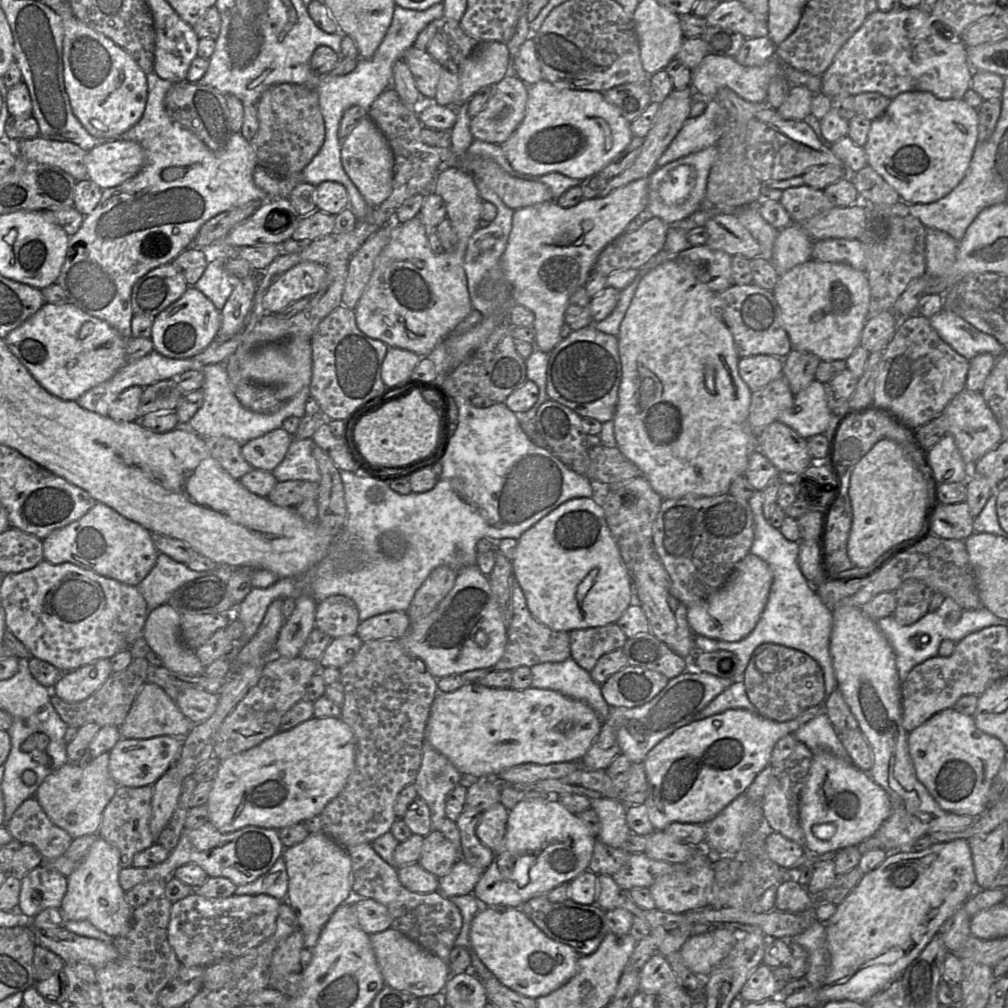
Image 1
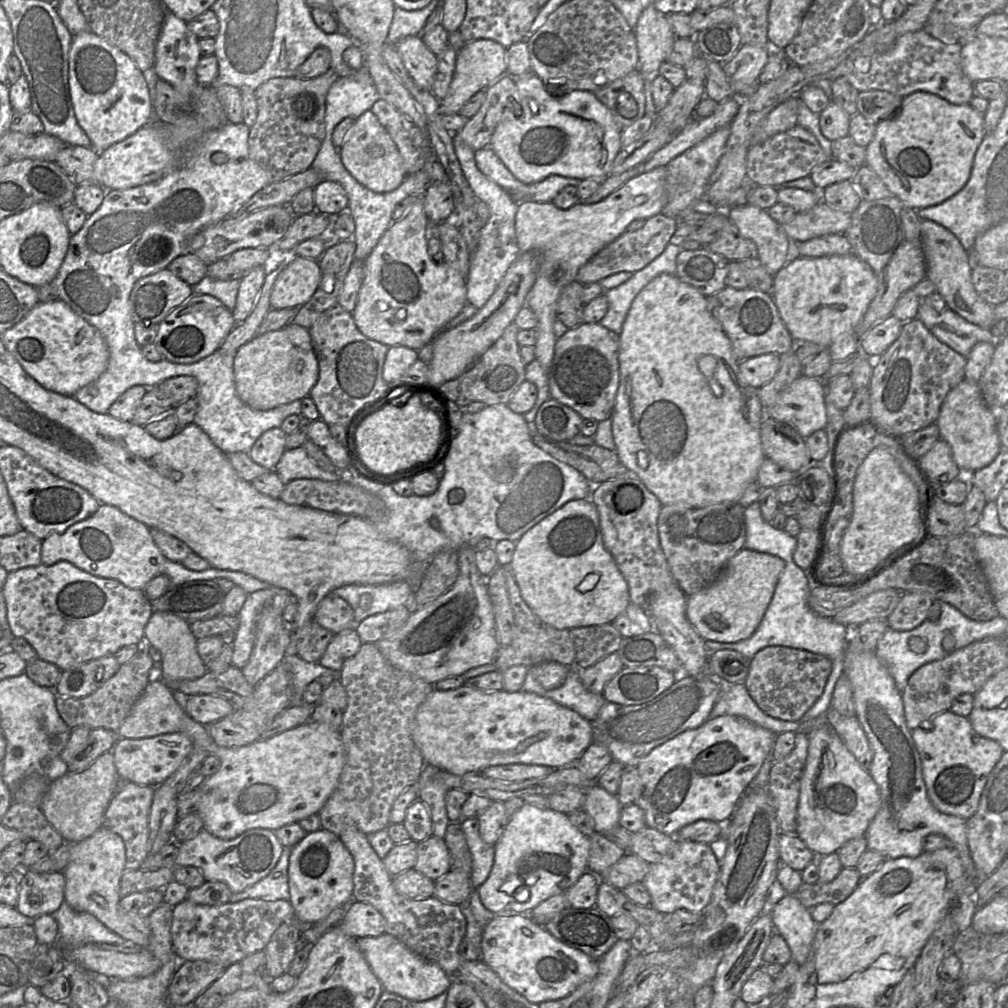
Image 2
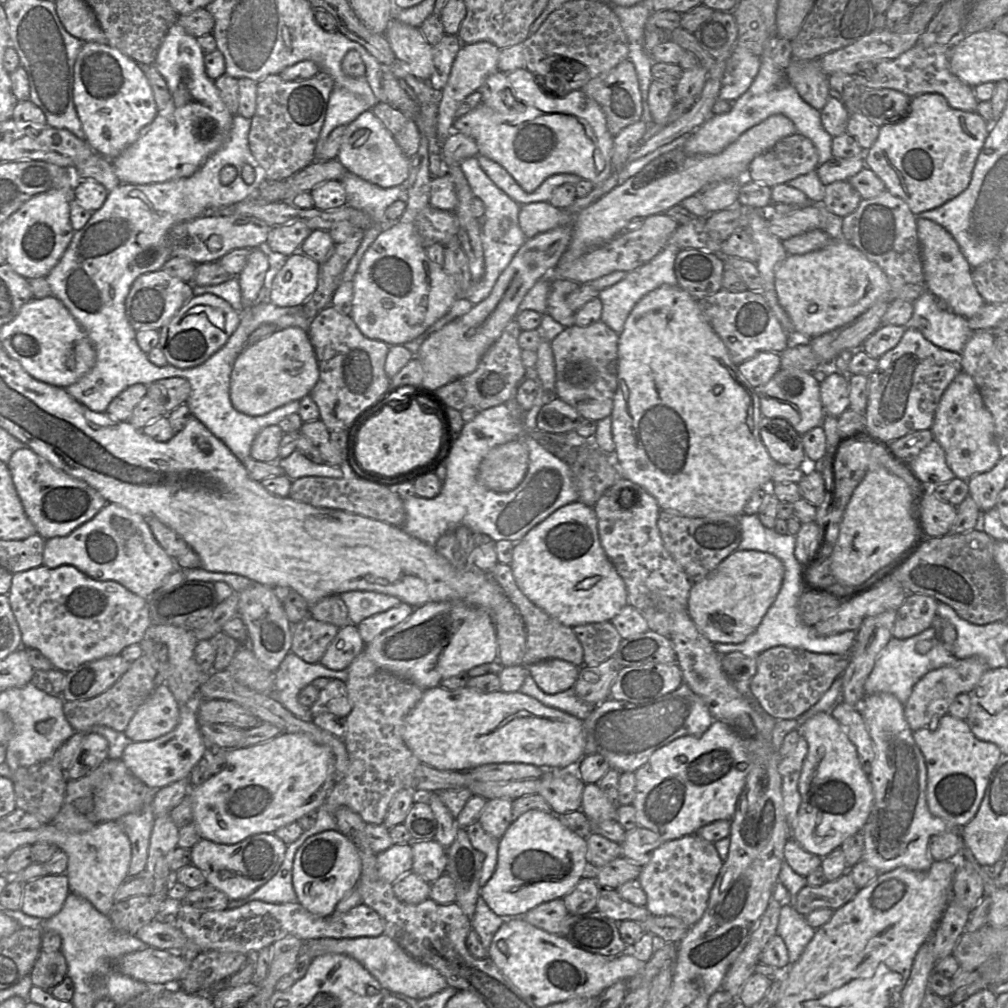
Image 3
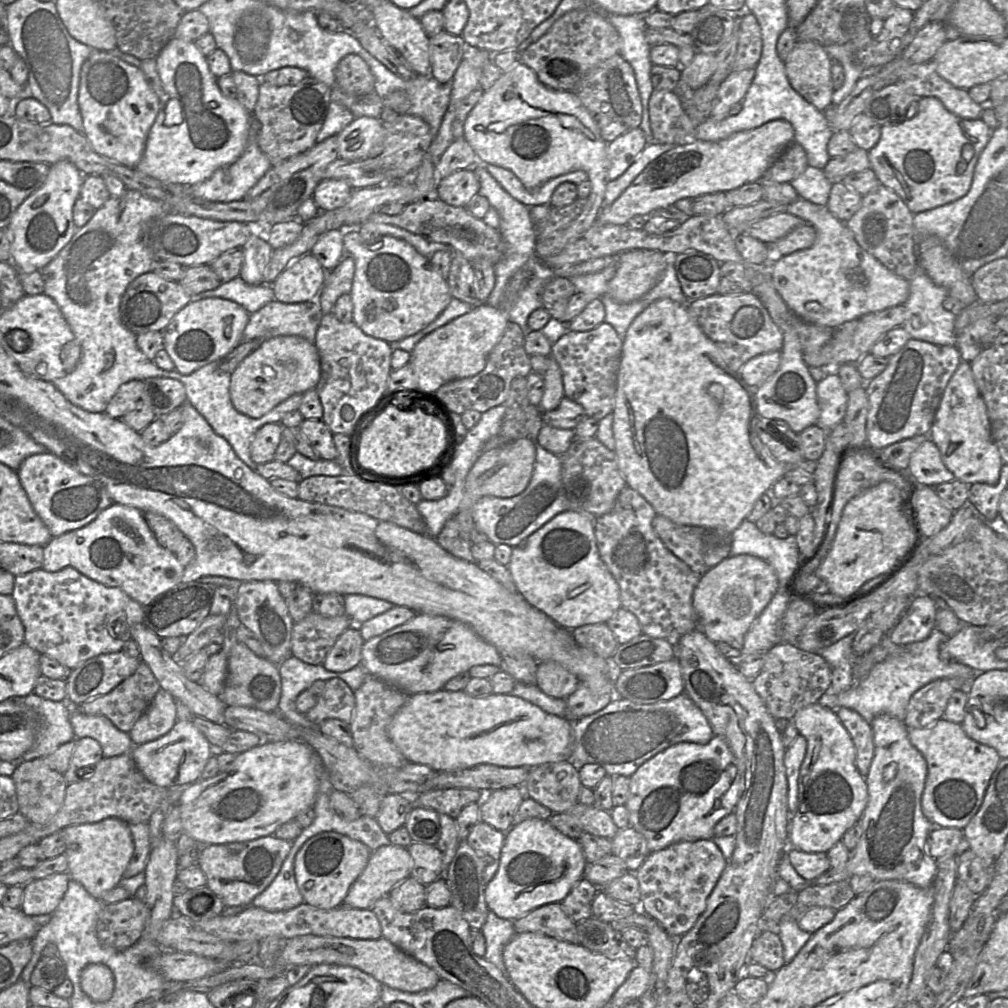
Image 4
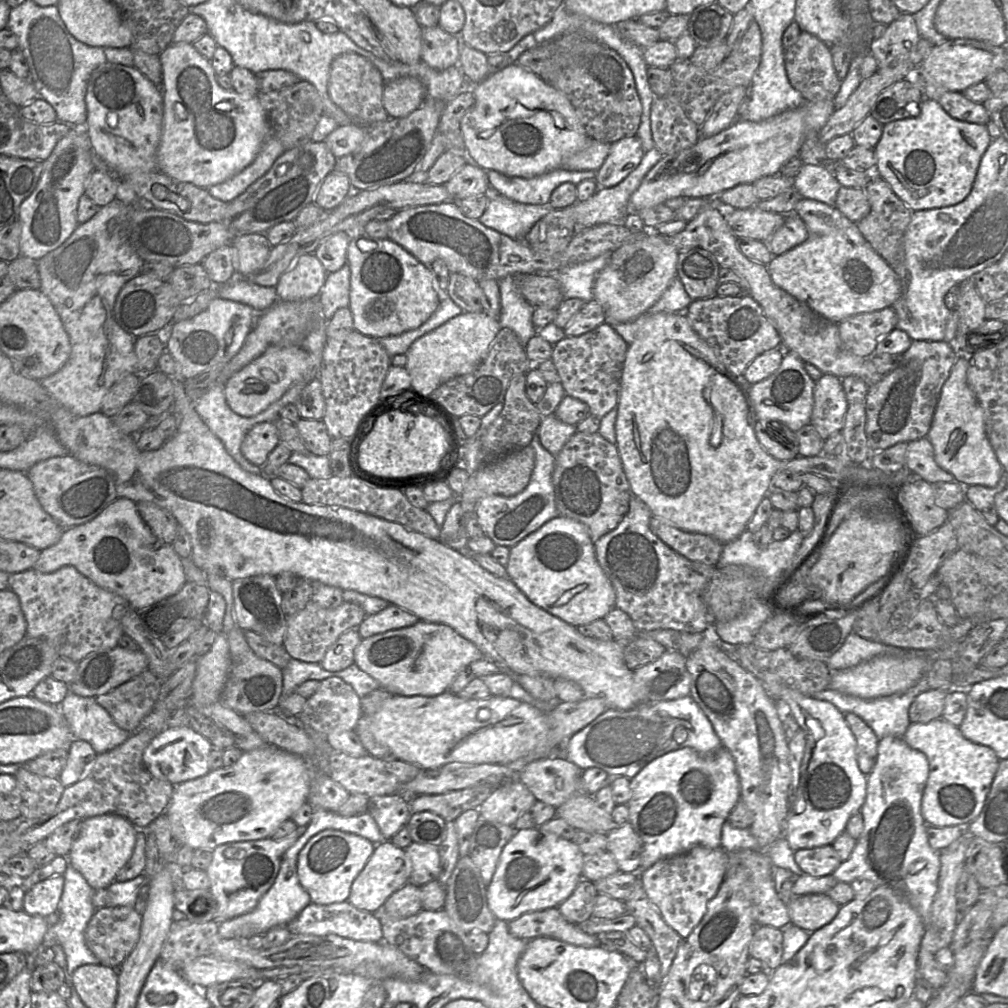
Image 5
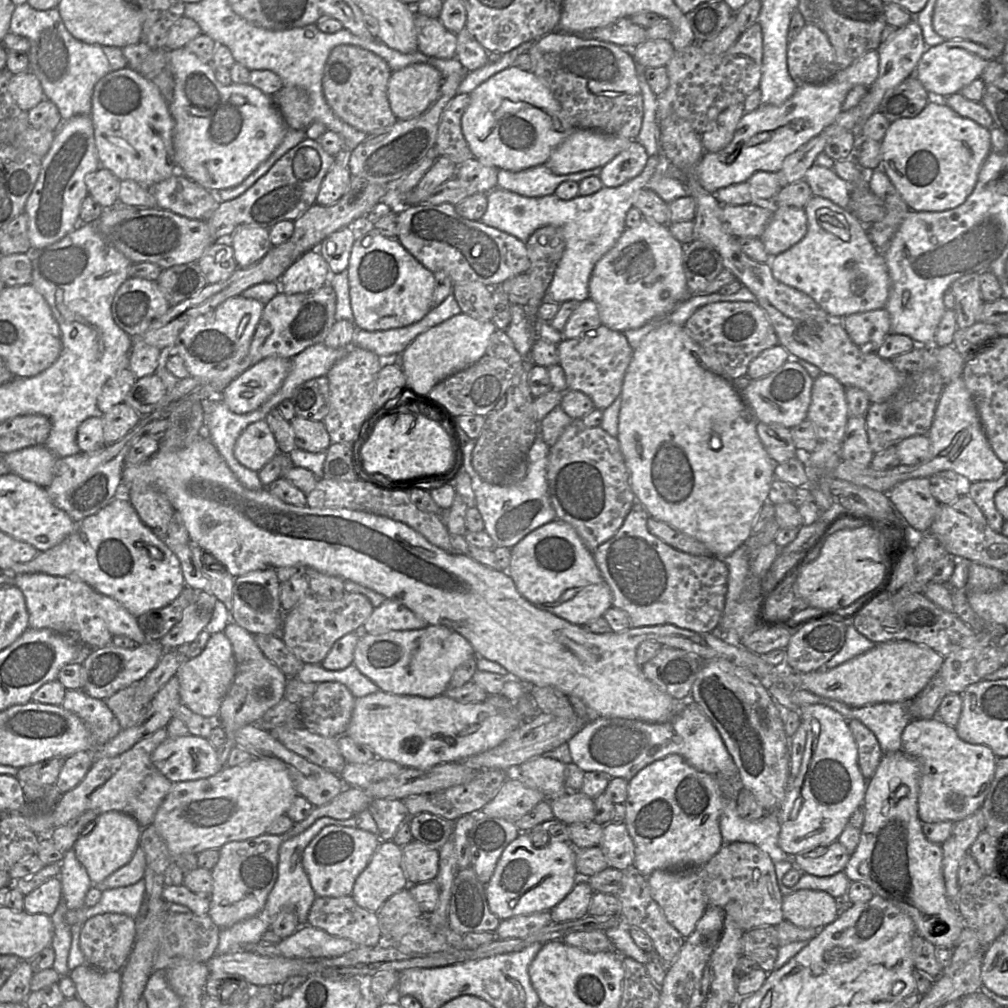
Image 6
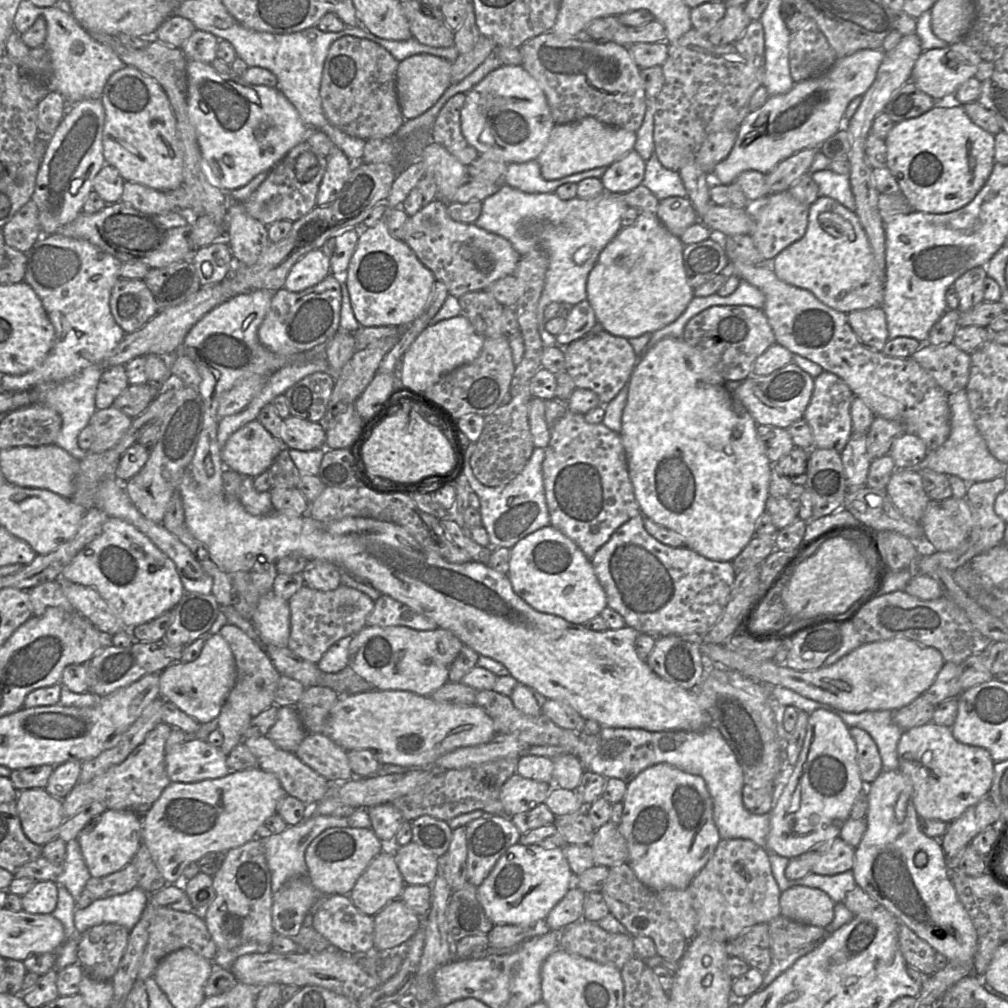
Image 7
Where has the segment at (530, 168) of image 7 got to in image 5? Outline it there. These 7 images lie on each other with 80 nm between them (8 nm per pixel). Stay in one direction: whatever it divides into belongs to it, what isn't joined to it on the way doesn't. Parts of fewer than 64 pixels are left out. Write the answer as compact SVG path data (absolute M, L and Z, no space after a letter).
M558 168L533 178L522 178L503 174L497 170L487 171L492 193L524 204L546 204L560 184L571 182L578 185L585 179L594 179L596 171L572 171Z

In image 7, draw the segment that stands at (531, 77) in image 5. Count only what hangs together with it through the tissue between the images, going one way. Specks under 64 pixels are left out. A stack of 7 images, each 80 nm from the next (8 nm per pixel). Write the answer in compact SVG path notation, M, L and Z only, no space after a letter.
M503 65L490 72L467 92L460 122L464 138L481 156L496 156L507 164L536 160L547 145L551 130L556 125L543 90L521 65Z

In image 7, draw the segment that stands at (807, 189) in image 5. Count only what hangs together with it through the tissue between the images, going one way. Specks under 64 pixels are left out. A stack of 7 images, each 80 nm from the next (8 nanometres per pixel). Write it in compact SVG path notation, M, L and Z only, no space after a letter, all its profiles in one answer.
M824 169L810 174L819 187L820 196L828 196L855 211L855 198L850 184L850 174L839 174Z

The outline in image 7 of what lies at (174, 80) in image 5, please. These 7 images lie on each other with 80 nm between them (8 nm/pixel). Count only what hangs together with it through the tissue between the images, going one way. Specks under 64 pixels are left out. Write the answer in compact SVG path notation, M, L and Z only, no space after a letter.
M187 61L187 111L188 117L196 130L198 145L202 155L202 165L205 173L208 175L211 183L221 190L229 193L235 189L241 188L249 183L255 176L261 172L269 172L273 169L281 159L296 145L303 141L307 141L307 137L314 128L310 128L304 124L298 111L291 102L284 96L278 88L267 87L264 85L248 84L241 78L234 76L232 79L224 79L220 76L210 64L199 61Z

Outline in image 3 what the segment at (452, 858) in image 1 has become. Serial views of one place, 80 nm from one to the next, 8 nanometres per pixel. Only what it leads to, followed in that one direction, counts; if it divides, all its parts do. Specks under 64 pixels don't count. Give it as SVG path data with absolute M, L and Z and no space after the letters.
M435 839L428 841L413 841L412 871L432 884L446 873L447 849Z

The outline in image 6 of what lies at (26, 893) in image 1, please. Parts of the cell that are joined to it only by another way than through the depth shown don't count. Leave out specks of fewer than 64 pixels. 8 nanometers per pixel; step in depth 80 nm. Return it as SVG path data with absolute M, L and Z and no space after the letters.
M52 877L24 896L23 910L30 914L51 916L61 901L61 881Z

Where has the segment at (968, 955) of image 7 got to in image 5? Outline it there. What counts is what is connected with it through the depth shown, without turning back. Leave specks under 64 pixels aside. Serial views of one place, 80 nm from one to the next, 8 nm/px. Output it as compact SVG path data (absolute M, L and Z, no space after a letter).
M886 736L879 740L877 758L875 765L871 773L867 776L866 784L866 799L860 810L864 827L860 838L857 840L857 844L853 849L851 856L833 872L832 876L838 882L846 882L851 884L854 880L865 879L873 882L876 886L887 886L892 889L896 894L908 901L911 906L917 911L924 922L924 929L927 923L929 923L929 918L931 917L932 904L938 891L938 878L940 872L940 855L939 852L935 851L928 843L927 840L927 823L925 822L921 813L921 801L923 792L927 783L929 775L929 763L926 756L916 749L911 748L903 738Z

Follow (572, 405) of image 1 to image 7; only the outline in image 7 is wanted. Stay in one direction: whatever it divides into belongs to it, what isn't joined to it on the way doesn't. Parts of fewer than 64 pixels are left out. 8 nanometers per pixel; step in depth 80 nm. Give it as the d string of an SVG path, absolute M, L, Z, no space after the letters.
M597 326L596 329L564 347L566 372L577 388L593 391L601 405L608 404L628 382L638 362L627 338L614 336Z

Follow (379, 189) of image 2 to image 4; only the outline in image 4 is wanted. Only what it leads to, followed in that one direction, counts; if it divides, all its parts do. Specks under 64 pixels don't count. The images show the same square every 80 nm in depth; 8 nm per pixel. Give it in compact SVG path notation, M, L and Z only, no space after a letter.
M356 117L338 136L338 158L358 161L376 157L382 151L384 124L377 117Z

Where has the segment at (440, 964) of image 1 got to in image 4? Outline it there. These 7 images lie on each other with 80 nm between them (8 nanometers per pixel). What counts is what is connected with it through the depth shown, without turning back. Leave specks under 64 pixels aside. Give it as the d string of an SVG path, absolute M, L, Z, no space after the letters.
M311 934L302 935L286 940L277 956L279 962L286 967L318 964L355 967L371 975L382 985L410 993L431 989L440 980L433 969L403 952L382 936L377 940L363 940Z

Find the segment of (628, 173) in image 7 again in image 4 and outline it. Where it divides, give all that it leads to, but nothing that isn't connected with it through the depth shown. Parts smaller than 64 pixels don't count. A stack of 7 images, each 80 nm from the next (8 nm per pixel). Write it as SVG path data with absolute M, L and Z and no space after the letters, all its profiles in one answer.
M639 127L609 142L607 145L607 182L620 177L638 158L649 142Z

